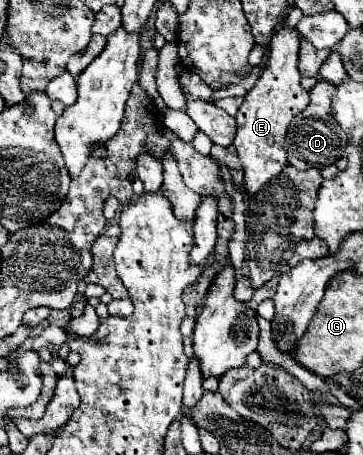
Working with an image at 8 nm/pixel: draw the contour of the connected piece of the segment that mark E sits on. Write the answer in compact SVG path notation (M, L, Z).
M282 24L280 30L272 34L272 42L268 46L268 60L262 66L262 74L254 88L244 96L244 104L238 110L238 132L234 138L234 146L244 166L244 188L248 194L256 194L268 180L272 180L284 170L284 166L288 164L284 150L288 124L292 116L304 110L310 102L308 90L300 84L302 76L298 72L298 44L298 30L286 24Z

